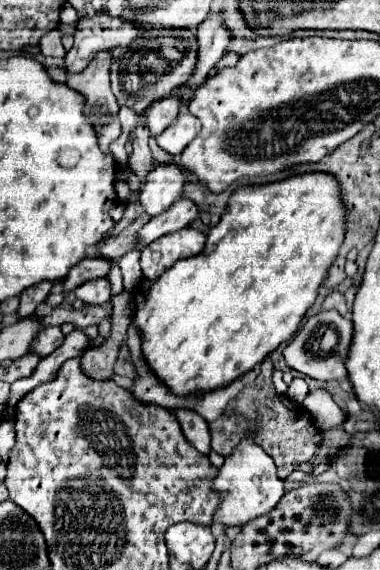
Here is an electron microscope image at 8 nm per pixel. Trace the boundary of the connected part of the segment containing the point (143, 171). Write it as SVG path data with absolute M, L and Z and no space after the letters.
M144 117L144 125L138 123L136 129L132 131L132 139L134 139L134 149L128 157L128 167L132 169L134 175L140 177L140 189L142 189L146 175L154 167L154 159L152 159L152 153L150 153L150 147L148 147L150 131L148 131L148 125L146 125L146 117Z

